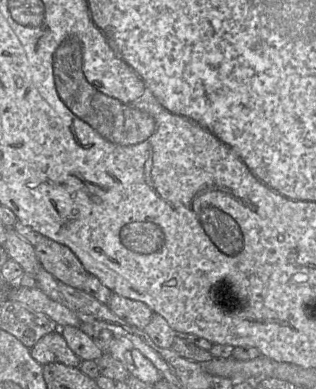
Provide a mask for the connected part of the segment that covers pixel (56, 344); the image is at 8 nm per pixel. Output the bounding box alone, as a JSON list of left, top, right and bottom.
[30,329,82,367]

